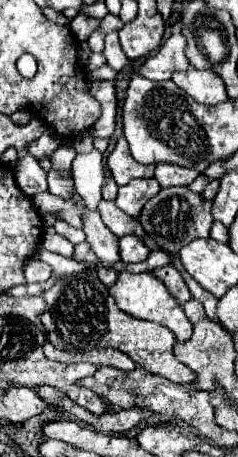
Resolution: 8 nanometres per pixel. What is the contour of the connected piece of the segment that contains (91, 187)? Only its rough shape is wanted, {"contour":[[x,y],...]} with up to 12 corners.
{"contour":[[98,149],[72,161],[74,187],[90,211],[102,199],[104,157]]}

